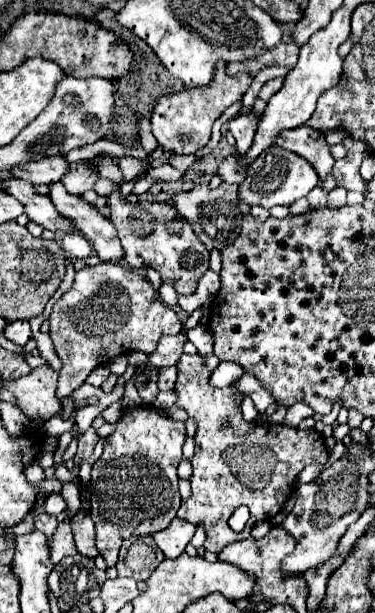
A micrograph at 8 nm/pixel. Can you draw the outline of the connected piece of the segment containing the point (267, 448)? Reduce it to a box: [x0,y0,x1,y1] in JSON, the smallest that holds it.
[177,354,329,552]

